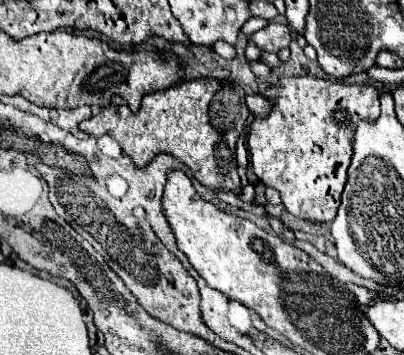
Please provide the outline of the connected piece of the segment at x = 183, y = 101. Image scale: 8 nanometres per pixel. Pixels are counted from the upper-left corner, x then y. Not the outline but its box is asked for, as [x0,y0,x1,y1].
[79,77,249,193]

